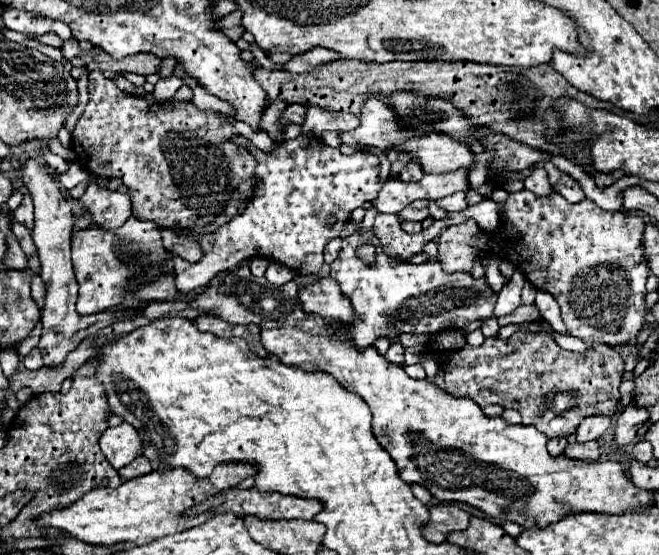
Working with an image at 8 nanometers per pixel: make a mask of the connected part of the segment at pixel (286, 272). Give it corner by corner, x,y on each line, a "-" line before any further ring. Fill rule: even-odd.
271,261
267,271
265,271
265,277
269,283
275,283
275,285
283,285
287,281
293,279
293,271
291,267
283,265
283,263
277,263
277,261

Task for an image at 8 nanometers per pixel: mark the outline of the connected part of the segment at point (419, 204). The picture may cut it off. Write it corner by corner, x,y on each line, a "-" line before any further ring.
421,199
421,201
413,201
413,203
409,203
401,213
399,213
399,217
401,219
407,219
407,221
423,221
427,215
429,215
429,201
425,201
425,199

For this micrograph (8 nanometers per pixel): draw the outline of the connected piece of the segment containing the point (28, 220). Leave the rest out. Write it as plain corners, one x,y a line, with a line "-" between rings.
23,195
21,205
13,211
13,217
23,223
27,229
33,229
33,201
29,195

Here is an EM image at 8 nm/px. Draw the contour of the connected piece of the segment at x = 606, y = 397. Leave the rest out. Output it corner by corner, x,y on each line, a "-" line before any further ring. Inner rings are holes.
541,321
543,327
539,331
517,331
515,335
511,335
509,339
497,339
497,337
491,337
491,339
485,339
485,343
481,347
471,347
471,345
465,345
463,349
455,351
447,363
447,367
443,369
443,379
445,379
445,387
447,387
447,393
455,395
455,397
471,397
479,407
485,407
485,405
491,405
491,403
497,403
505,409
517,409
523,417
523,425
533,425
537,427
541,433
545,433
547,437
567,437
571,435
577,425
581,423
581,419
589,417
589,415
613,415
615,409
617,409
617,403
619,403
619,383
621,383
621,375
623,375
623,357
609,345
603,345
603,343
593,343
589,345
589,349
585,353
575,353
575,351
565,351
557,345
557,341
553,339
553,327
547,323
547,321

